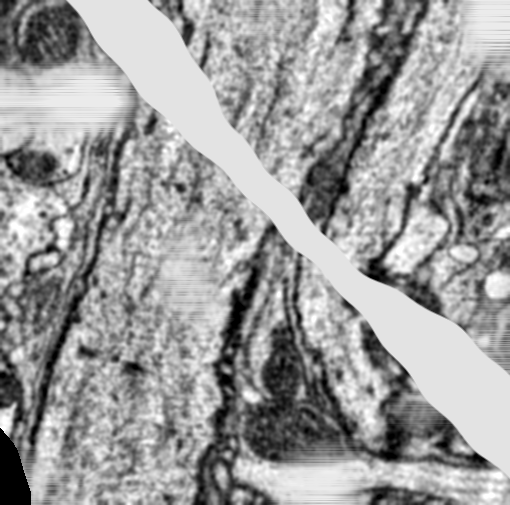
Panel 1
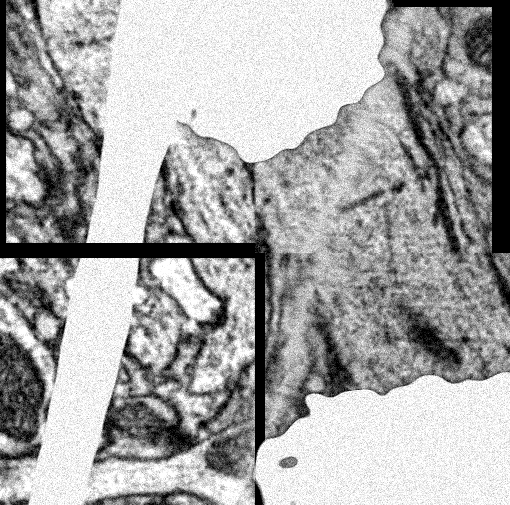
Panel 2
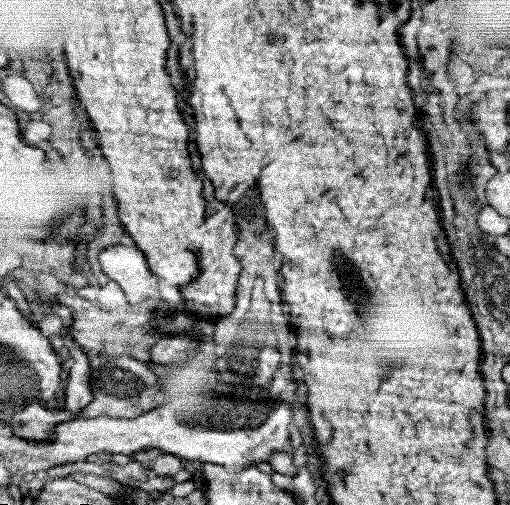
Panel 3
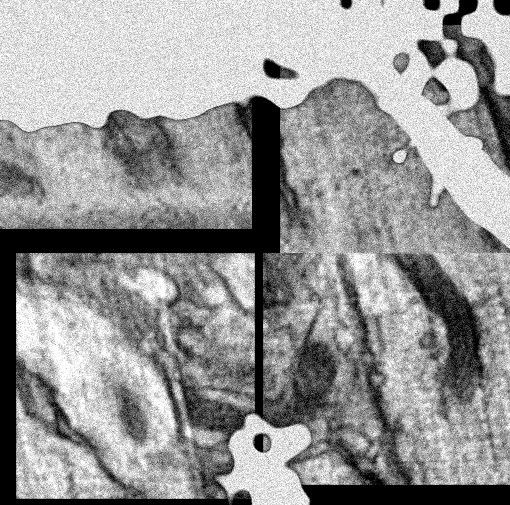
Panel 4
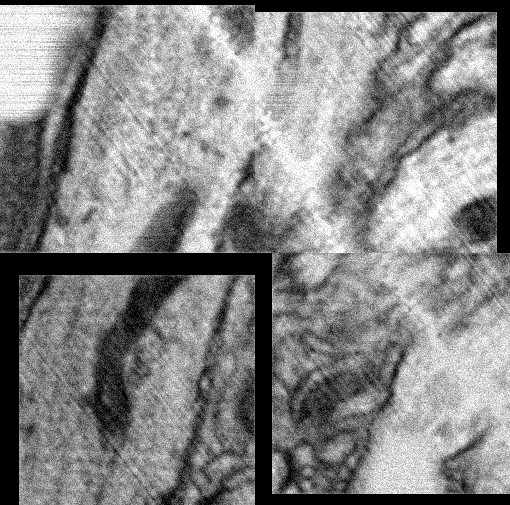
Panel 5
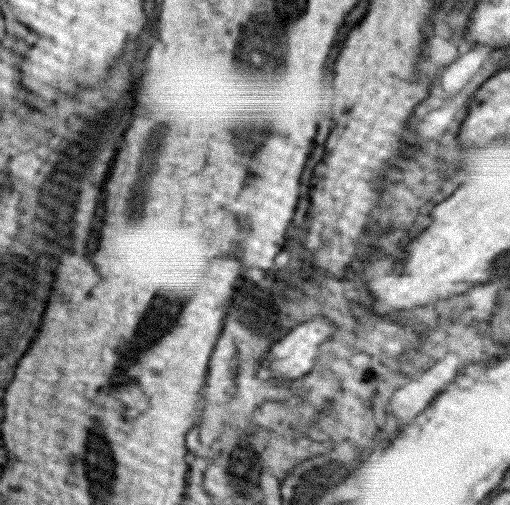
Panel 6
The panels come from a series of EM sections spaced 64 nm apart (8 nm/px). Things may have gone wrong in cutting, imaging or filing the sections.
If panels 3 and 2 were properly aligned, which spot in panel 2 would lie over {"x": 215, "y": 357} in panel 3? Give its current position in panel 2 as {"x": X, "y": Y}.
{"x": 241, "y": 400}

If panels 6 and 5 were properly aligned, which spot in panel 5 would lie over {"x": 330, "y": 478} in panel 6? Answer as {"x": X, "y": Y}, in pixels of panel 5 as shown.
{"x": 340, "y": 392}

